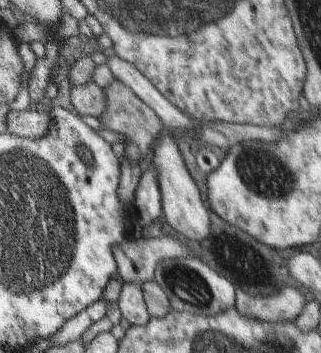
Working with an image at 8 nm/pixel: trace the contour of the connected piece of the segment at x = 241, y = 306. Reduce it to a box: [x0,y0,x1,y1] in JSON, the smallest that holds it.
[234,287,305,323]

